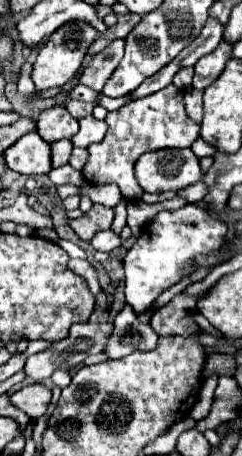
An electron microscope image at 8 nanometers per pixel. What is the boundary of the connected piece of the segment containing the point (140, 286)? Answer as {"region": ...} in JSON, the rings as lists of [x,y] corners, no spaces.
{"region":[[[187,204],[175,212],[159,212],[149,224],[147,232],[139,236],[123,260],[125,300],[137,314],[147,310],[163,290],[177,284],[177,272],[181,272],[181,264],[189,264],[189,260],[201,252],[213,252],[213,248],[221,248],[225,232],[225,222],[213,218],[197,204]]]}

